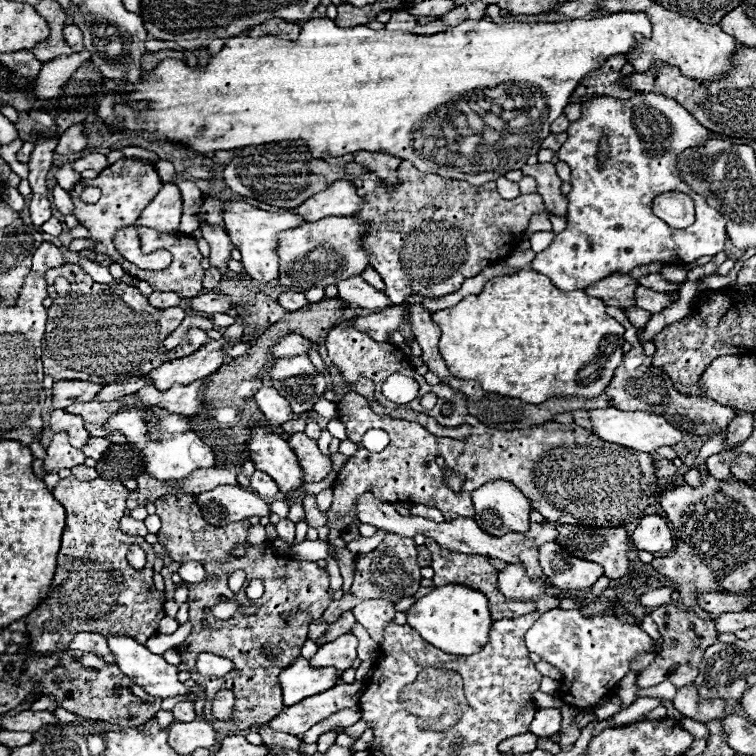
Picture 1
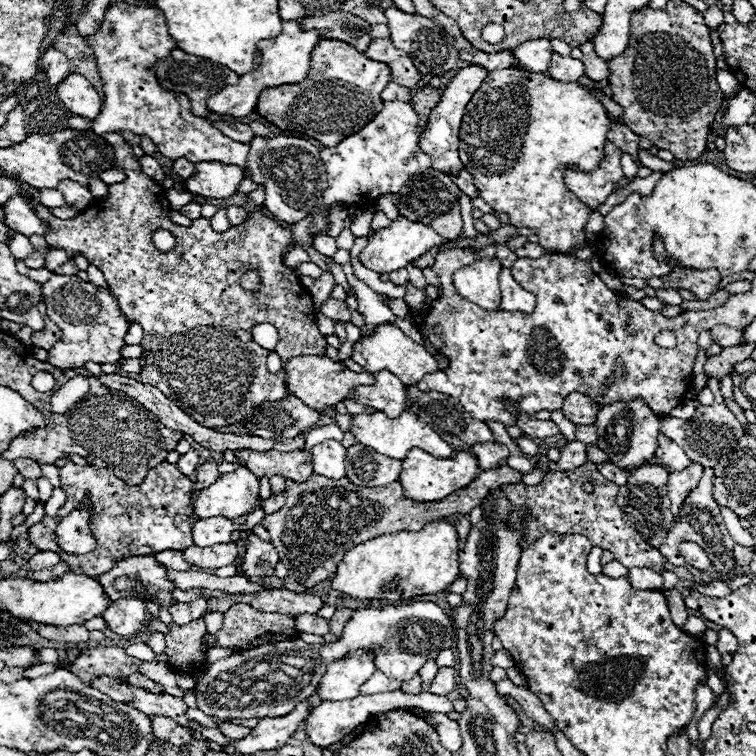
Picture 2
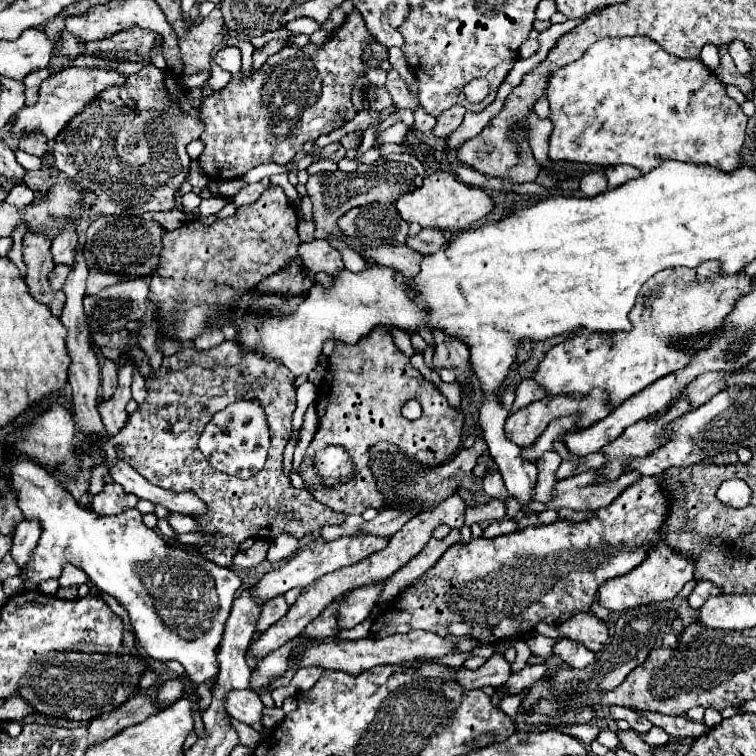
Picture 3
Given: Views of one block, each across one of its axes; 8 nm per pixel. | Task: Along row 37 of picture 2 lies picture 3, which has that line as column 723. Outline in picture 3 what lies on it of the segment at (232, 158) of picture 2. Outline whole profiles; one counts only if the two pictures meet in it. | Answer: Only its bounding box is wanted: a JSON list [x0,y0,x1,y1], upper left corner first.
[546,36,748,174]

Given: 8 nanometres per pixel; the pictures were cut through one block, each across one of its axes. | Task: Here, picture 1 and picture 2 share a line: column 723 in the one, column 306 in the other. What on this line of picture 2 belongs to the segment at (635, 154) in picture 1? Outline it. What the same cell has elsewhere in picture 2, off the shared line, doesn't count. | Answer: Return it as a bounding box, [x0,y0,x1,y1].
[290,216,314,250]

